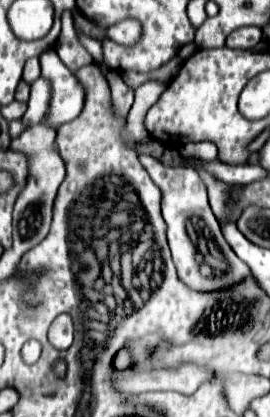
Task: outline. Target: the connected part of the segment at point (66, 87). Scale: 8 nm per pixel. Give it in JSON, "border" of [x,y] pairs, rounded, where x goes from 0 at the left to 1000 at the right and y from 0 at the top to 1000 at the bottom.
{"border":[[[196,120],[181,129],[167,125],[144,144],[152,187],[189,201],[185,257],[156,295],[211,309],[293,278],[307,259],[307,206]]]}

